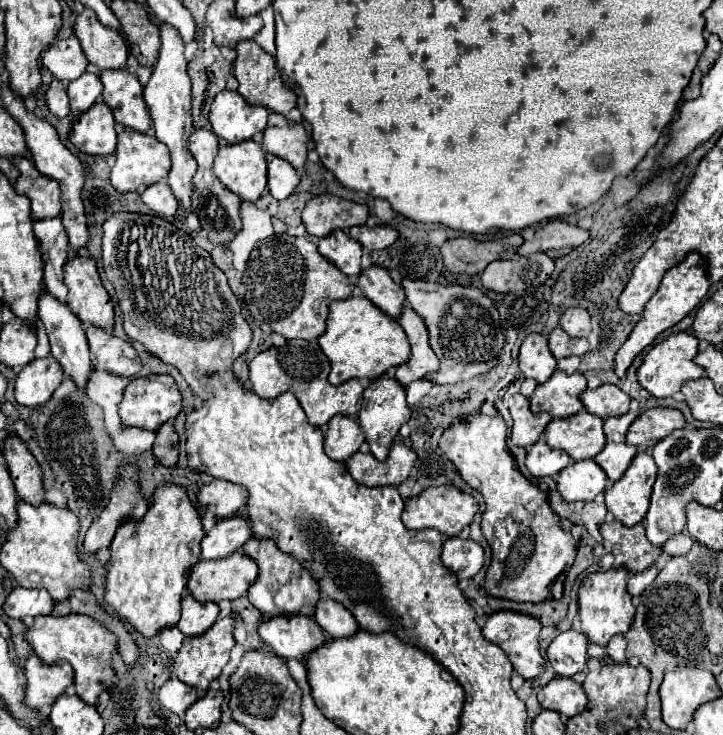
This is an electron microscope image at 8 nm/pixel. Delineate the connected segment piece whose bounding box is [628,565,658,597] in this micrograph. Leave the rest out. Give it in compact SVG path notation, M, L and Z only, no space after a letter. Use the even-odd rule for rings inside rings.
M652 565L652 567L648 567L644 573L638 573L638 575L630 577L630 579L628 579L628 593L634 595L634 597L640 595L640 593L656 579L656 573L658 573L658 567Z

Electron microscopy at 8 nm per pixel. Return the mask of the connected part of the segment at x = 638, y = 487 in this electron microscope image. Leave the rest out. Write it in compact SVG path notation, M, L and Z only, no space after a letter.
M638 453L620 481L606 491L608 511L624 525L632 527L644 519L650 505L652 485L656 481L656 463L648 453Z

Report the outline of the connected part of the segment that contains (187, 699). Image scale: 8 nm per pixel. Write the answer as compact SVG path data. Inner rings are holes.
M170 677L162 685L158 699L166 709L170 709L176 715L182 715L190 705L194 705L200 699L200 693L196 689L192 689L190 685L180 683L176 677Z

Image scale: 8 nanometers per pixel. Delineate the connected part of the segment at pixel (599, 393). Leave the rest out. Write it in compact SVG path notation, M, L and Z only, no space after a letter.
M602 385L594 391L586 389L582 393L582 403L588 413L598 415L602 419L624 415L630 409L630 395L626 395L620 387L616 385Z

